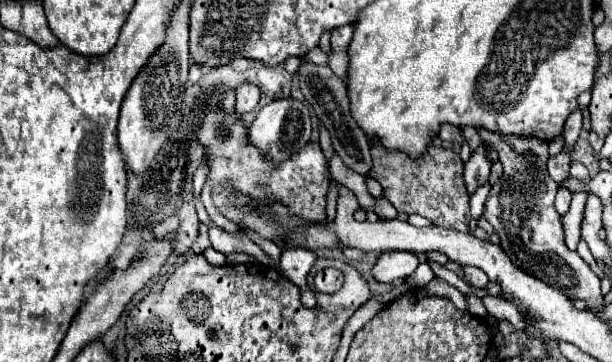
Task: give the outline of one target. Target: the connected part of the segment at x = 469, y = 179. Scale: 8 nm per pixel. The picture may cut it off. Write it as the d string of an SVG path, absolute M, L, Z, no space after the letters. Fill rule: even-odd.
M478 147L478 151L464 165L464 183L470 195L488 181L488 173L490 173L490 161L486 159L484 147Z

